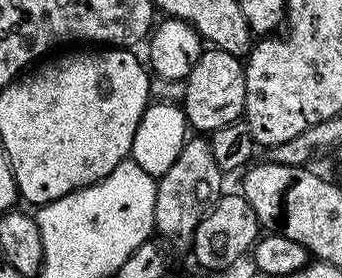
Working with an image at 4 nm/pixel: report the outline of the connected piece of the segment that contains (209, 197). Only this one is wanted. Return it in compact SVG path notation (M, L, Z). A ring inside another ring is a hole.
M203 136L188 137L173 166L158 179L155 188L155 230L160 239L168 238L177 249L186 251L201 220L224 193L225 171L213 160L213 148Z

